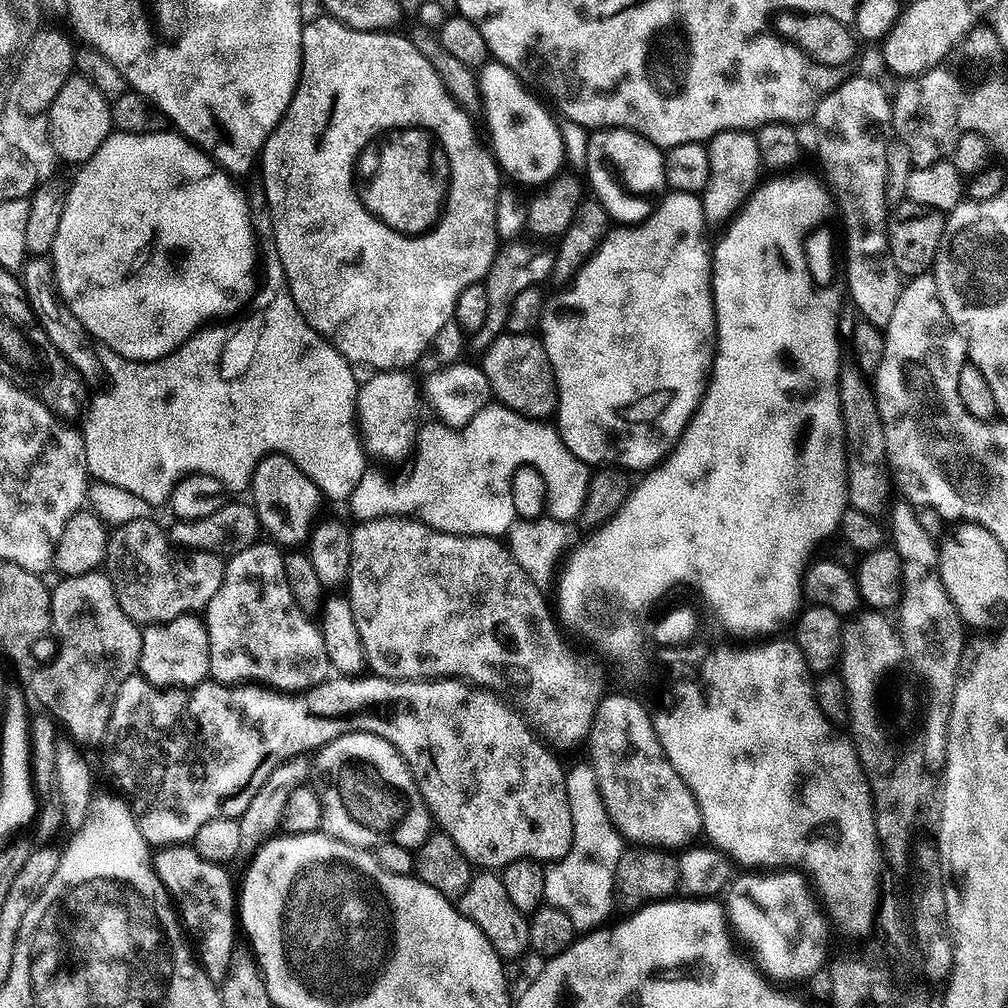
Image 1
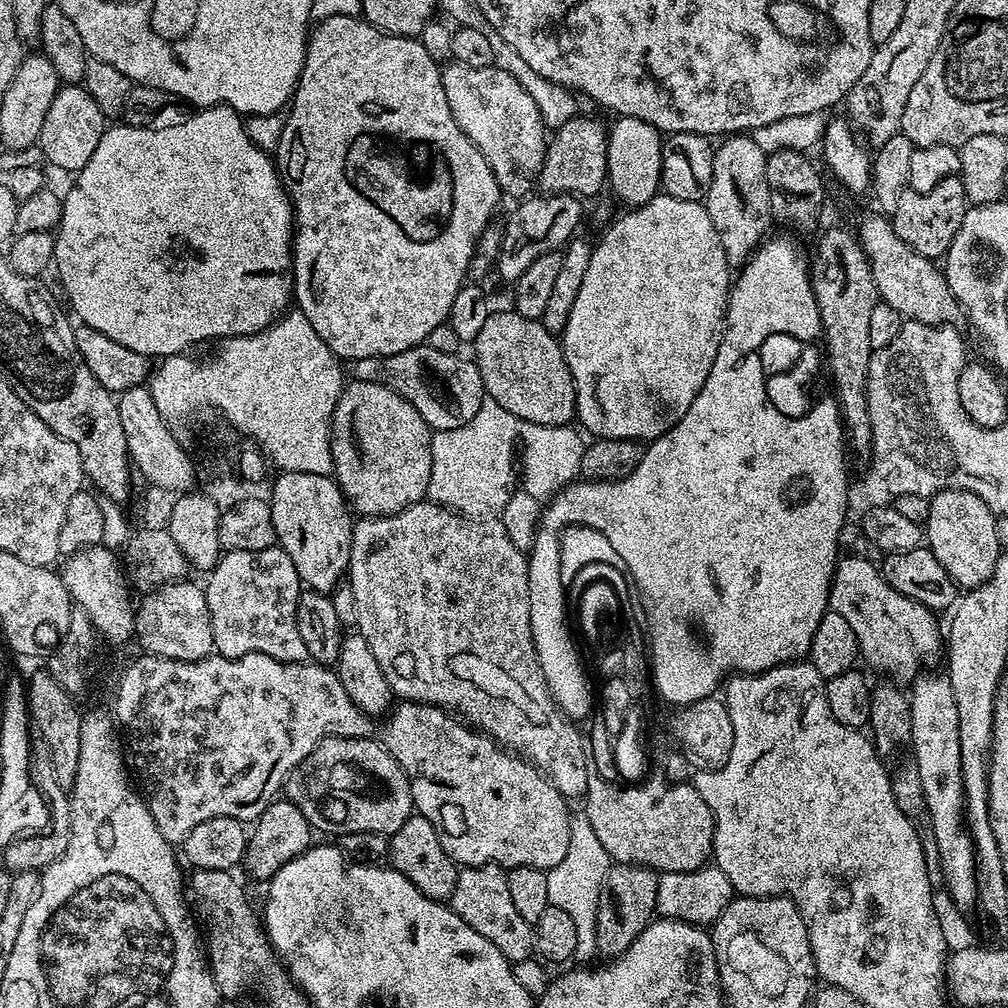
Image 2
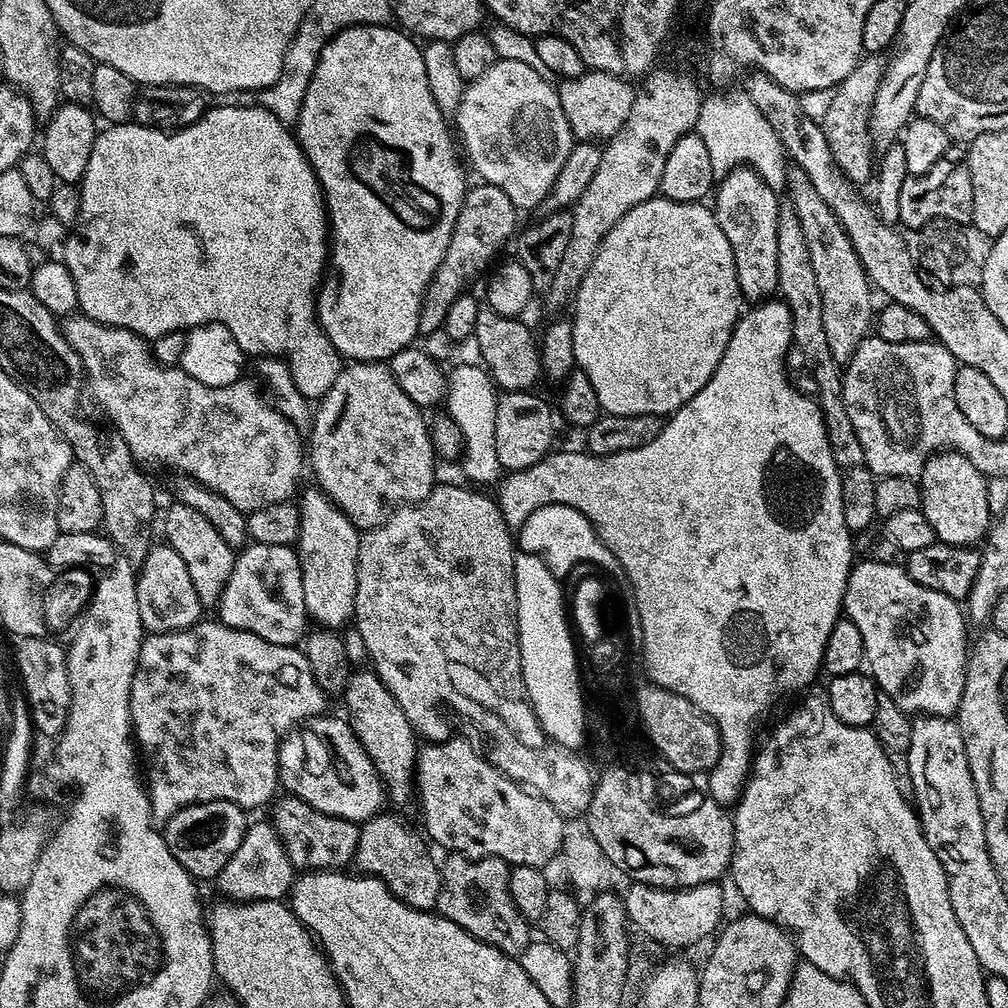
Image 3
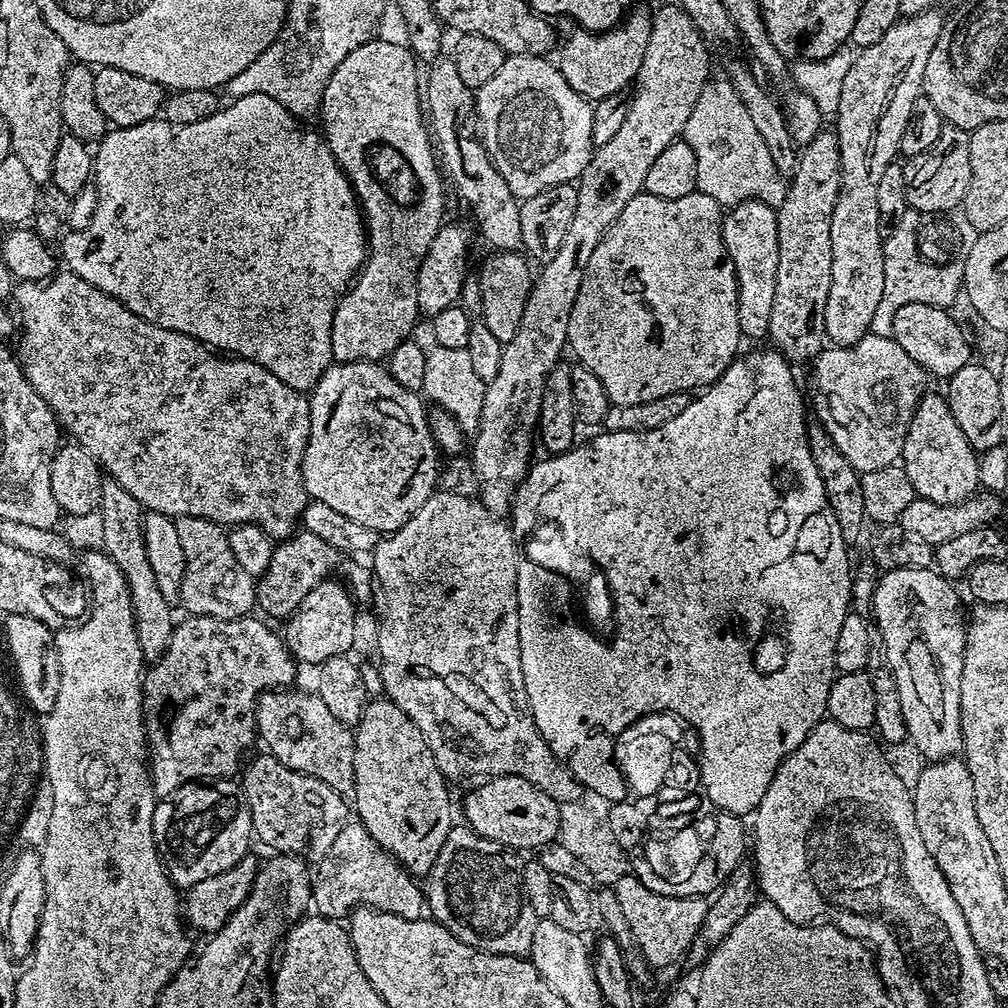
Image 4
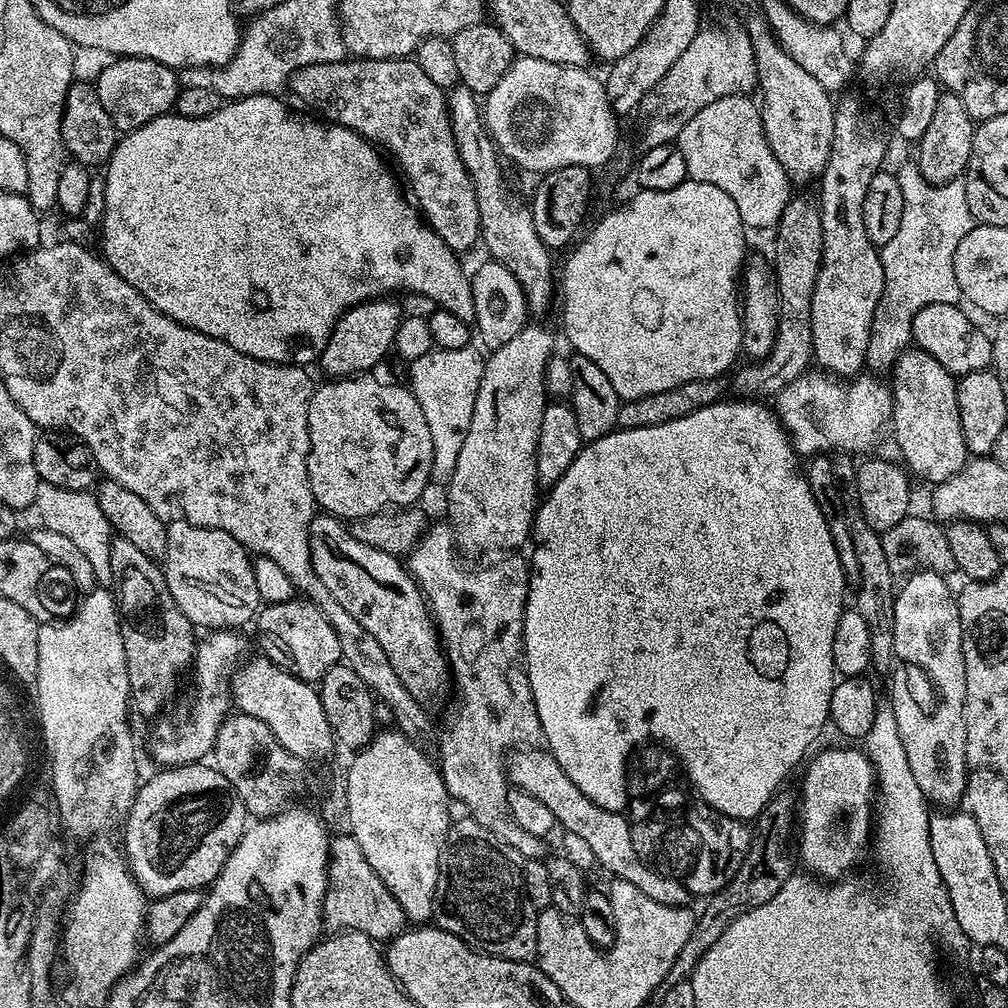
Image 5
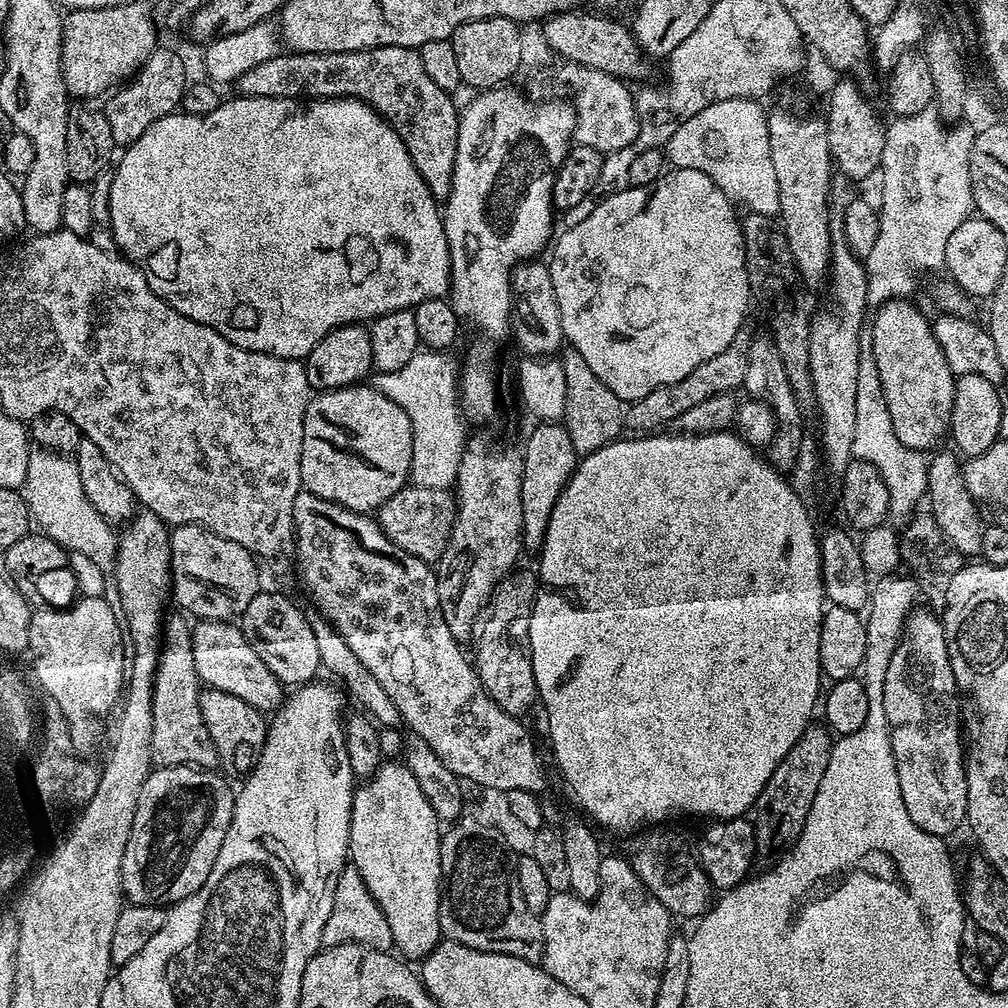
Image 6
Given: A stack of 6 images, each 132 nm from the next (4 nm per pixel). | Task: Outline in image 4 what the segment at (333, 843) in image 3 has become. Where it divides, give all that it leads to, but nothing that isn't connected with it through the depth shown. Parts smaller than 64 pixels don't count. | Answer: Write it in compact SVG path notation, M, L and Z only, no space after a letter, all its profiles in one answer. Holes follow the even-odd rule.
M264 752L249 762L248 771L242 776L240 796L251 835L273 853L297 855L304 860L320 859L350 814L339 789L312 775L290 770L276 756Z

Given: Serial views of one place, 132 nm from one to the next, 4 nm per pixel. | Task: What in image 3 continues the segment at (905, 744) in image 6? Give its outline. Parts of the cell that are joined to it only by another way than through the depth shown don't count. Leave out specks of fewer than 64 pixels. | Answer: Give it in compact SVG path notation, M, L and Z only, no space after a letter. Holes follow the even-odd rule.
M871 558L861 561L861 564L860 561L853 563L852 573L848 575L842 612L862 633L864 664L875 680L877 689L889 696L903 712L955 717L960 711L970 655L969 625L961 601L946 594L938 594L938 590L918 586L918 582L910 578L907 567L899 563L887 564Z

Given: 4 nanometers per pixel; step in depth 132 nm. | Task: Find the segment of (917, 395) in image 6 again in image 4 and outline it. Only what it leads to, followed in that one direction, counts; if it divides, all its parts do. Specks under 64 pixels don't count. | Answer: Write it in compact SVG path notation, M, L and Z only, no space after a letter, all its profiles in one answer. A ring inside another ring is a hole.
M928 390L920 397L906 434L902 467L921 500L961 504L981 487L978 453L966 442L966 434L958 430L958 422L954 422L954 414L950 414L948 401L941 393L939 396Z

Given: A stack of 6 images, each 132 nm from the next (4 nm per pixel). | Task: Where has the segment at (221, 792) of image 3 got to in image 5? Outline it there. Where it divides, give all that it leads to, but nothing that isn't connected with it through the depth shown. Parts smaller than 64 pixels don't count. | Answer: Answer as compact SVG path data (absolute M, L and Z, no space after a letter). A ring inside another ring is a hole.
M212 630L205 635L208 636L205 640L203 637L197 643L196 655L192 657L190 665L193 700L188 708L188 716L182 717L180 721L162 718L156 722L158 724L156 737L152 740L152 756L156 760L161 760L161 765L175 766L200 762L213 751L221 717L230 708L232 674L240 667L246 656L244 640L240 634L236 630Z

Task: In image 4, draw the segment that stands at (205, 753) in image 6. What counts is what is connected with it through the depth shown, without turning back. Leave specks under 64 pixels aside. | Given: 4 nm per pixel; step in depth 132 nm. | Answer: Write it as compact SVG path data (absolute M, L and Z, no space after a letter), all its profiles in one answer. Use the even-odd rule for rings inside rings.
M108 478L100 485L98 511L102 518L102 551L105 556L111 558L114 566L118 566L122 578L126 580L141 653L159 654L168 644L174 619L172 620L172 604L158 590L154 572L151 570L150 562L147 561L140 504L125 488L118 486L116 480Z

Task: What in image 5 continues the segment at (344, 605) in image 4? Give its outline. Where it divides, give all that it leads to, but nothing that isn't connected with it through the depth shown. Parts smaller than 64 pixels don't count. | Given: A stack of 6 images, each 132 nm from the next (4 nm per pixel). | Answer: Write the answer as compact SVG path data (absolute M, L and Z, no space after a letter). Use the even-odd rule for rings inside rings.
M295 598L281 604L269 604L259 609L254 620L256 628L256 640L260 643L259 651L273 660L281 672L289 672L300 680L318 682L335 664L341 663L340 647L338 638L334 635L334 628L322 618L322 614L314 607L311 600L307 598Z

